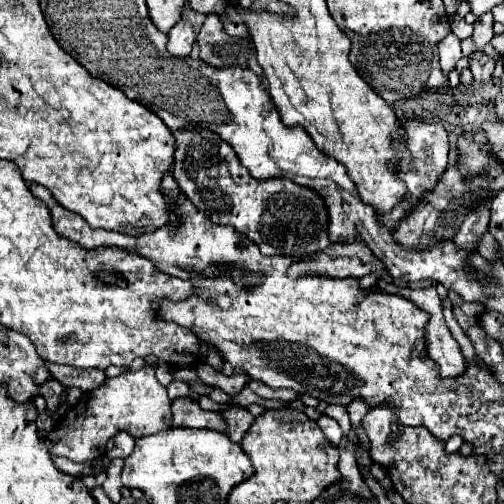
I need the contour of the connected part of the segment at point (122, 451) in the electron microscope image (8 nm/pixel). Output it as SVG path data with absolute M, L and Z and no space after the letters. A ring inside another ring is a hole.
M119 431L113 439L108 442L107 455L113 459L113 457L129 457L131 451L133 451L133 445L135 445L135 439L133 435L129 435L129 431Z

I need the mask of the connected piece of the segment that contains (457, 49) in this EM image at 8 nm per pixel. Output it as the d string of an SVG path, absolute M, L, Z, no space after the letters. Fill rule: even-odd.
M449 33L441 43L439 43L439 63L445 73L455 69L455 63L463 57L461 51L461 39L457 39L453 33Z

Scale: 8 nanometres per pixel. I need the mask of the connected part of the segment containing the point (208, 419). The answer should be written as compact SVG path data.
M189 397L173 399L171 403L173 411L173 425L175 427L193 427L193 429L215 429L221 433L227 433L225 421L215 411L203 411L197 401Z

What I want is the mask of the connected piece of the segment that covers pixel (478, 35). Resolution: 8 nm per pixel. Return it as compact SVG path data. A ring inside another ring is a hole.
M491 13L481 15L481 19L475 21L475 31L473 31L473 43L477 47L485 47L493 39L493 17Z

